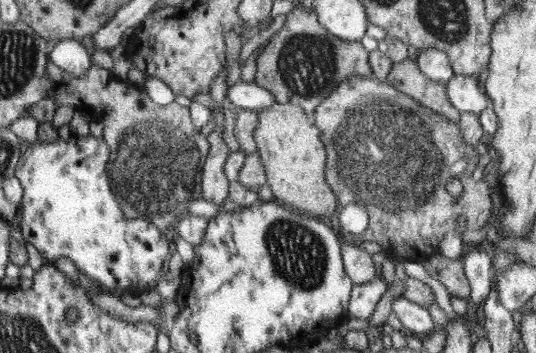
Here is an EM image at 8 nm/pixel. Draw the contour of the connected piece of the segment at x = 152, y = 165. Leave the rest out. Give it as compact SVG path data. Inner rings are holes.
M111 70L109 78L100 96L106 100L103 138L113 150L108 168L113 190L128 217L143 218L174 235L176 224L187 218L190 206L203 197L201 179L213 144L192 122L186 106L175 101L160 106L150 100L144 87L119 79Z

